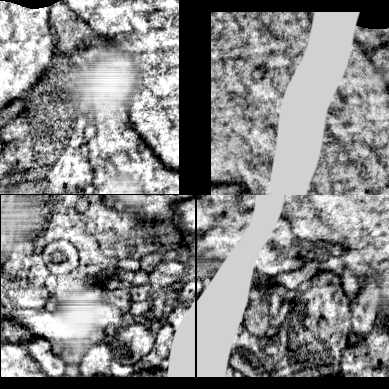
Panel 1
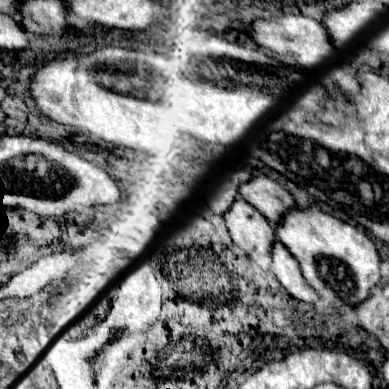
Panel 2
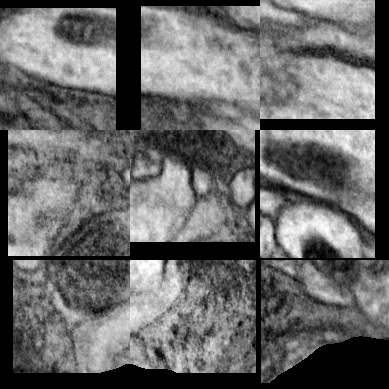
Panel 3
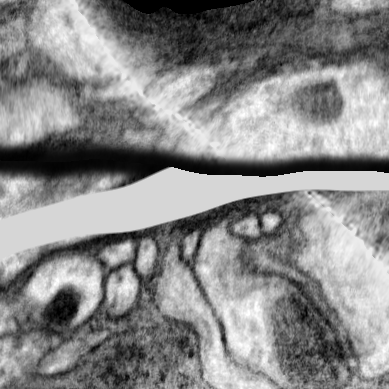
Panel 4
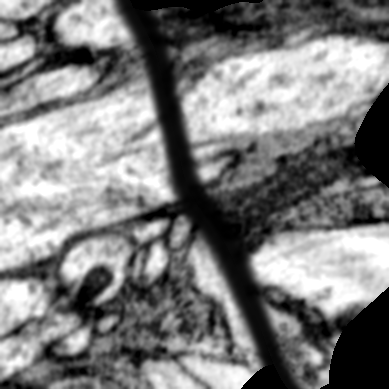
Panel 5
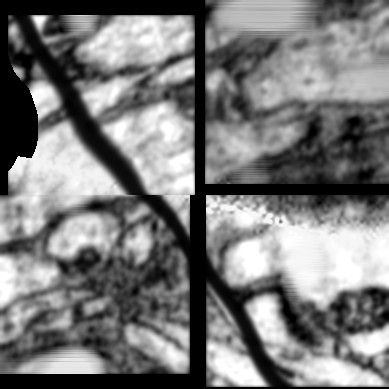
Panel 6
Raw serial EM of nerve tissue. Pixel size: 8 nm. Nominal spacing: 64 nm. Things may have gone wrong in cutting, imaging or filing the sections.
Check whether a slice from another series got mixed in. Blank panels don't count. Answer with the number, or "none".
1

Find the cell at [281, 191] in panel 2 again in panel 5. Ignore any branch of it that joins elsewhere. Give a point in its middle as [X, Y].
[142, 234]

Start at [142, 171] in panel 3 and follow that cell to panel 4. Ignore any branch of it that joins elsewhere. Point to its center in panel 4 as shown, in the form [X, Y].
[248, 227]

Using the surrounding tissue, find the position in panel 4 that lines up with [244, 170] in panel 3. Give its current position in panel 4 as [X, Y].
[146, 238]

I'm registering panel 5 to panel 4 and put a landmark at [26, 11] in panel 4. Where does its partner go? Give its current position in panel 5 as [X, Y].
[35, 25]

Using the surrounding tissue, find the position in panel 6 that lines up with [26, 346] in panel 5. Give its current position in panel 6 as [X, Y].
[19, 322]

